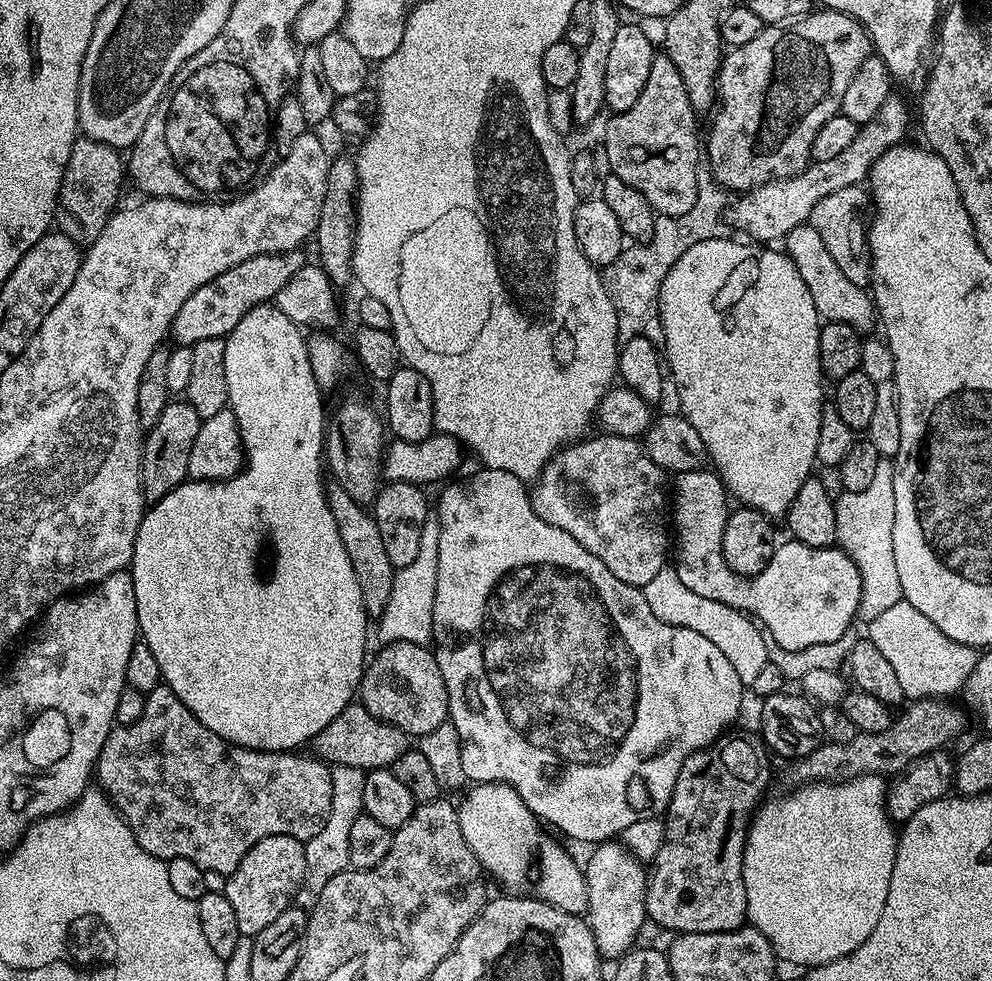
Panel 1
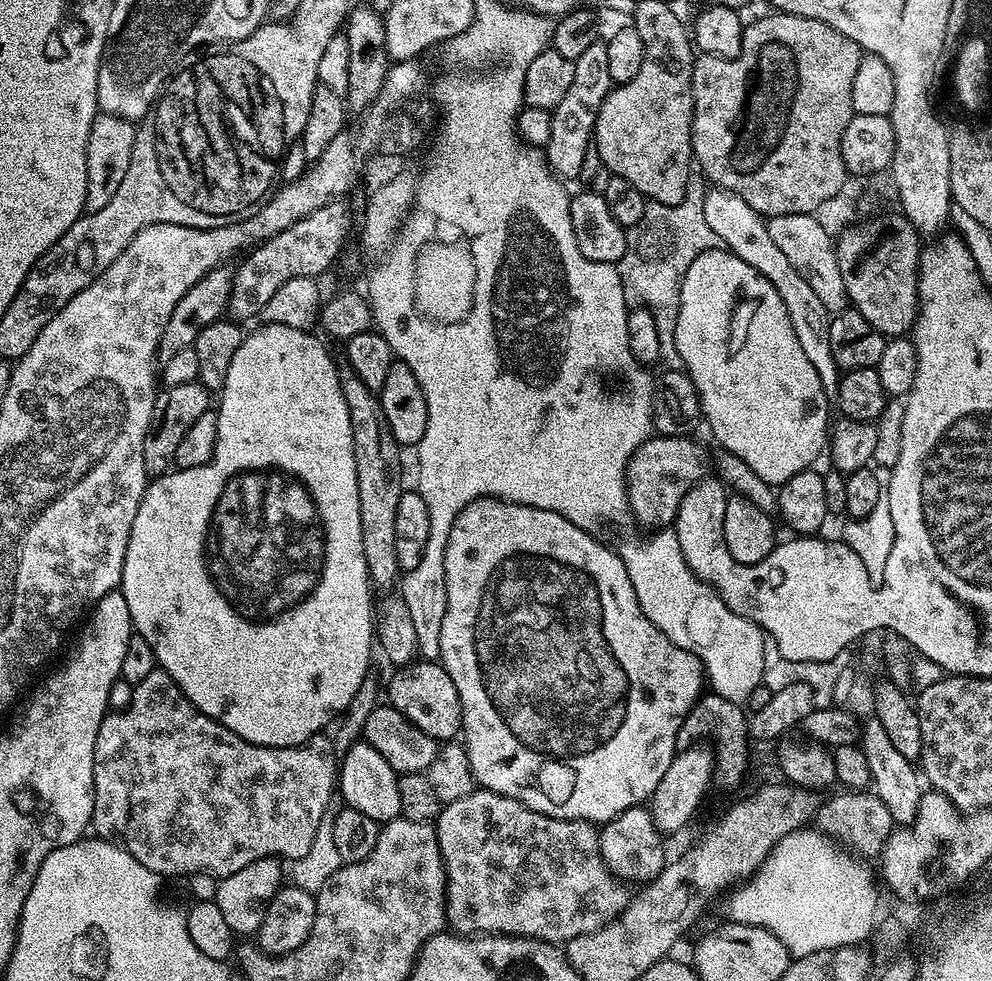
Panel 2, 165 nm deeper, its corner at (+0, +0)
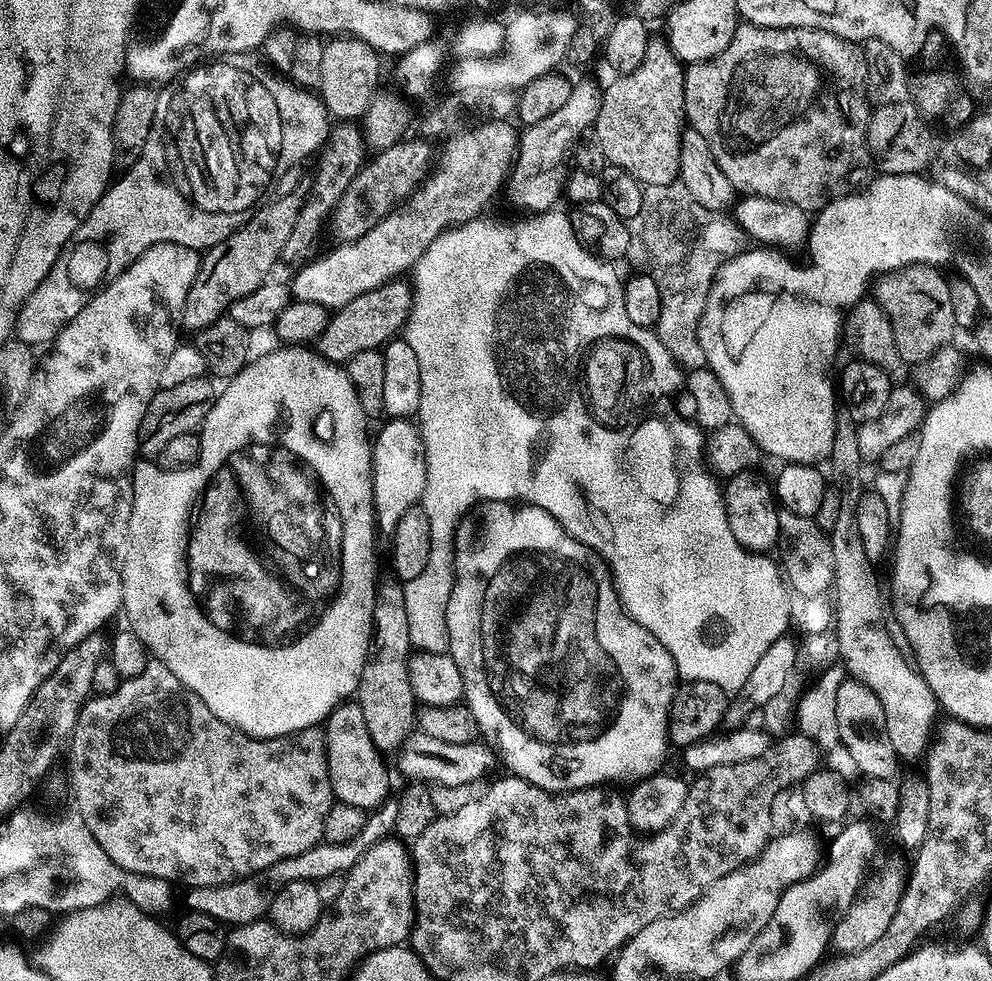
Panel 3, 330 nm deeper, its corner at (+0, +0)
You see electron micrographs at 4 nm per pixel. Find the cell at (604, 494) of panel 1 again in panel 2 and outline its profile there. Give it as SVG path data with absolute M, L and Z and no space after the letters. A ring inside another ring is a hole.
M653 435L628 463L628 507L641 529L664 530L675 521L682 498L710 472L708 456L687 436Z

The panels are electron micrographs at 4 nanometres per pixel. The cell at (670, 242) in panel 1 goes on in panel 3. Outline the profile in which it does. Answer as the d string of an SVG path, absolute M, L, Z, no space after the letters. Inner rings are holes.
M679 182L666 186L646 184L643 185L643 189L642 210L638 210L638 214L634 214L634 218L627 221L630 242L626 260L636 267L633 269L637 273L650 277L654 286L658 286L660 313L654 329L655 336L660 339L662 346L666 346L674 363L679 364L681 369L693 372L706 365L706 354L702 354L696 330L700 325L708 290L720 265L746 250L746 237L735 219L721 212L706 210L706 206L698 206L698 202L694 202L694 197L690 195L690 190L686 190L684 184Z

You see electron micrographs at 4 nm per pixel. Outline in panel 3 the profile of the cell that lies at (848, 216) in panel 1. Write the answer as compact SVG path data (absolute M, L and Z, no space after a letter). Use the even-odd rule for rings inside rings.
M909 264L902 268L895 268L892 272L885 272L875 281L874 299L884 312L894 332L894 346L898 346L898 354L905 365L915 366L930 358L939 348L945 347L957 331L954 322L954 310L950 307L949 277L939 272L939 267L930 264Z

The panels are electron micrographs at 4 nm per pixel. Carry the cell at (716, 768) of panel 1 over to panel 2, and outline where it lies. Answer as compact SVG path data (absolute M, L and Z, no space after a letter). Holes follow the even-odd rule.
M715 694L701 695L696 705L688 711L682 726L678 730L676 739L677 749L683 750L701 742L708 741L714 745L714 784L720 788L736 788L744 780L744 775L748 772L748 744L750 745L750 720L745 709L739 704L730 702L726 698Z

